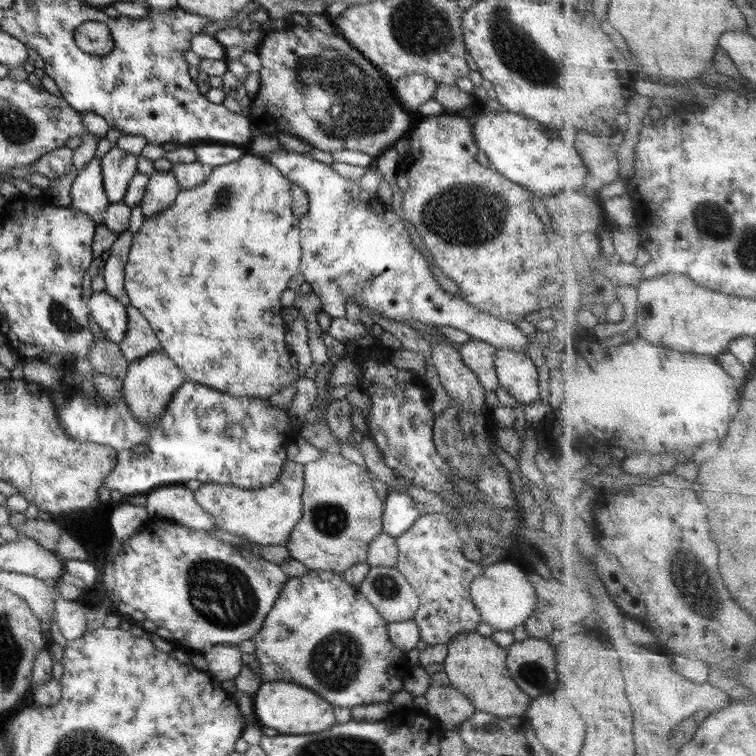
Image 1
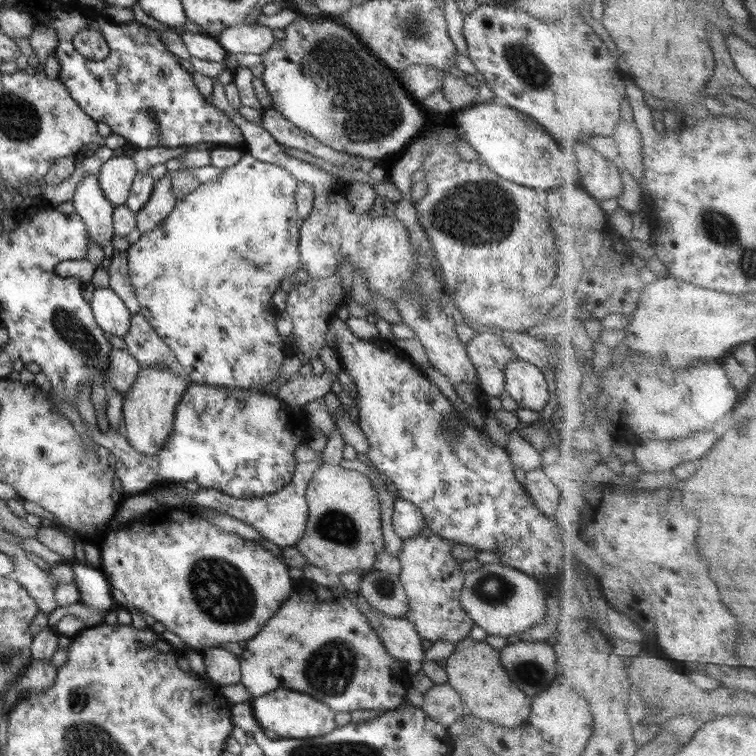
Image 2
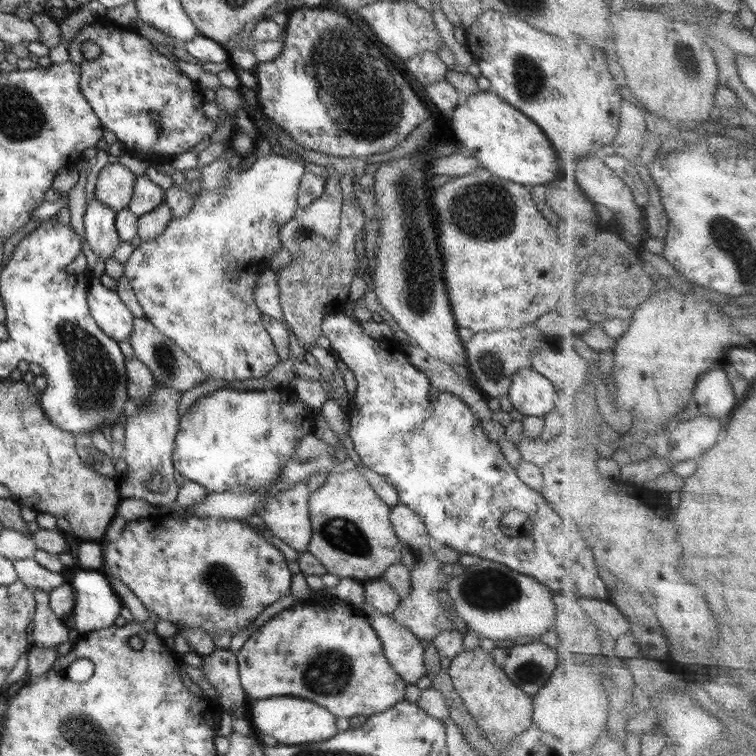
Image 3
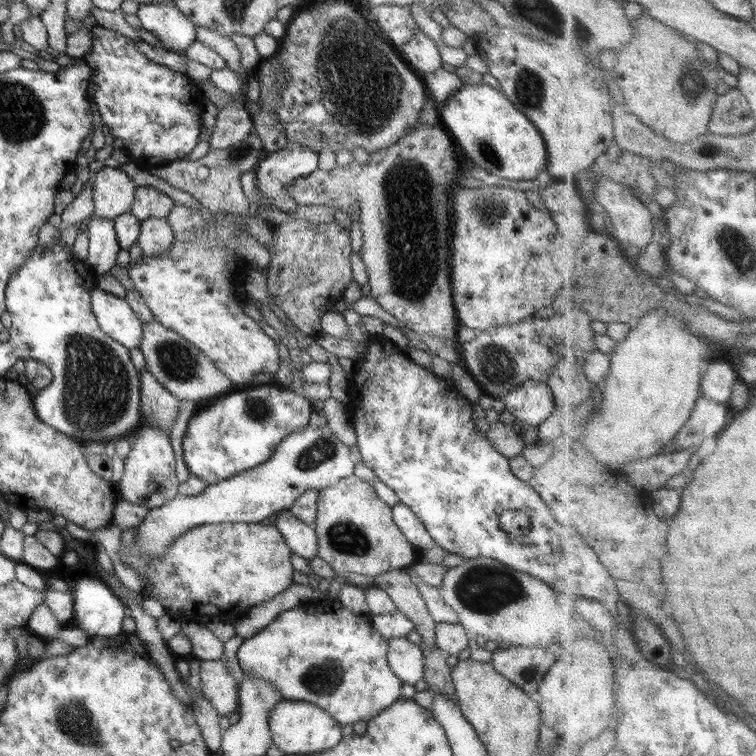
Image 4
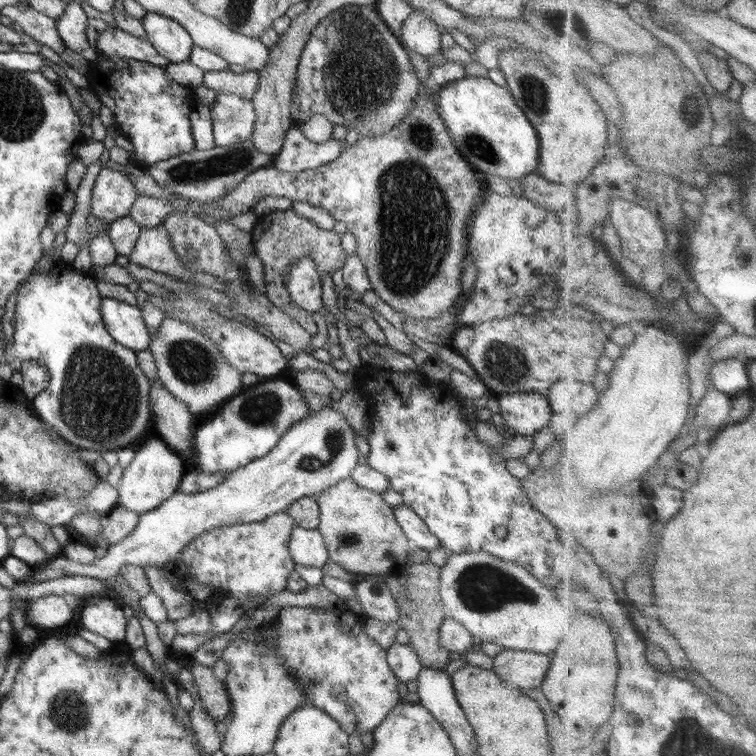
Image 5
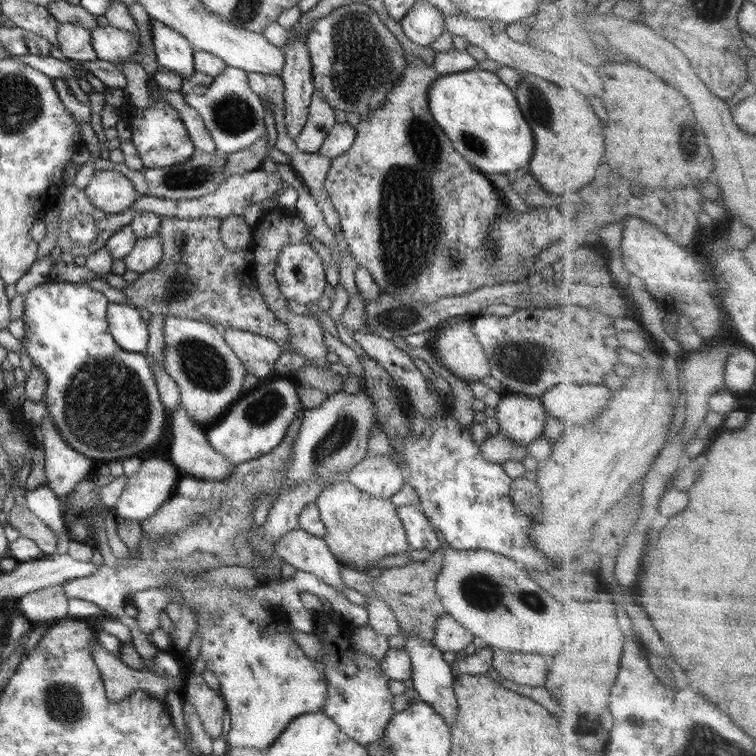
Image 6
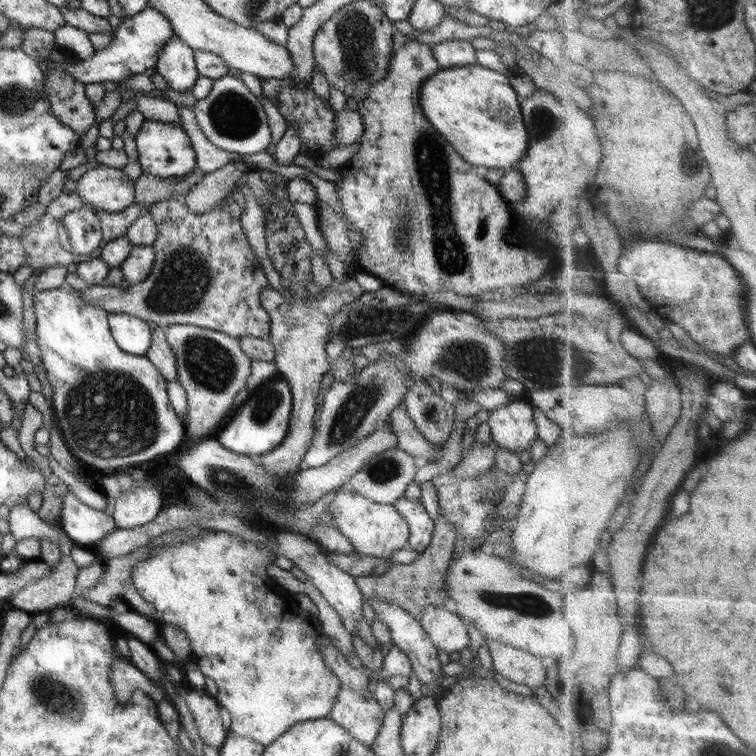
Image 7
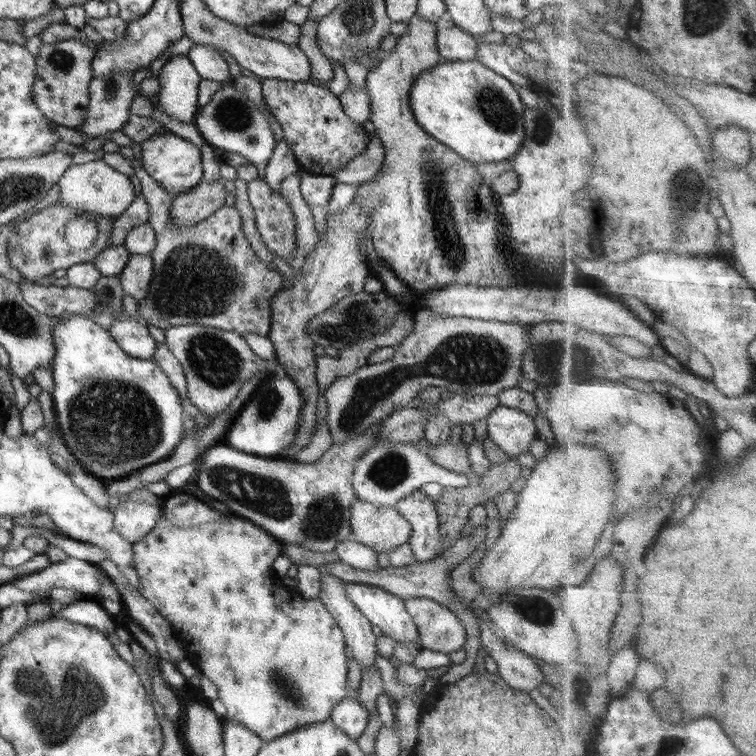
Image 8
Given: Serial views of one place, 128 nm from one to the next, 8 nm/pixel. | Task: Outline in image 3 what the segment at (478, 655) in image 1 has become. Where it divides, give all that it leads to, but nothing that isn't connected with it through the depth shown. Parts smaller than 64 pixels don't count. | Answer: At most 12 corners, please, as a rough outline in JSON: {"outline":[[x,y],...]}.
{"outline":[[479,647],[447,674],[500,754],[533,726],[532,696]]}

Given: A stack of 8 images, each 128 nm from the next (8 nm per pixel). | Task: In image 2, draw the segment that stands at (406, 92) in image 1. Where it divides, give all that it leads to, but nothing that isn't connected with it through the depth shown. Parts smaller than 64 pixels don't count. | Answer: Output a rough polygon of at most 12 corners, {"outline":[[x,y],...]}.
{"outline":[[432,65],[399,71],[400,82],[416,101],[441,90],[447,74]]}

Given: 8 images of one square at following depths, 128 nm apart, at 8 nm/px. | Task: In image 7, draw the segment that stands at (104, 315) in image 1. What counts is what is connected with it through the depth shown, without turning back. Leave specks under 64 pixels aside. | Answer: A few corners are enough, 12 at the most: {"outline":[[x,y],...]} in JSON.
{"outline":[[132,314],[108,315],[117,345],[138,356],[151,344],[148,322]]}

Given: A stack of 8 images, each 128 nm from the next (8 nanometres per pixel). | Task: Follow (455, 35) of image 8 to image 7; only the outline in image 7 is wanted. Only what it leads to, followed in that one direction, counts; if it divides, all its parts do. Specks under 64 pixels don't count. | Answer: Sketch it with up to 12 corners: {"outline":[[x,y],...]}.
{"outline":[[466,39],[431,45],[442,69],[478,64]]}

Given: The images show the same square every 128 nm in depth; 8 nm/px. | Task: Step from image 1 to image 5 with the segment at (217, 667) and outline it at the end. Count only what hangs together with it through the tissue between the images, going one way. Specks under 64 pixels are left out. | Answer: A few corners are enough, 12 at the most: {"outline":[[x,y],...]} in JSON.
{"outline":[[194,663],[191,674],[204,710],[222,721],[232,708],[212,668]]}

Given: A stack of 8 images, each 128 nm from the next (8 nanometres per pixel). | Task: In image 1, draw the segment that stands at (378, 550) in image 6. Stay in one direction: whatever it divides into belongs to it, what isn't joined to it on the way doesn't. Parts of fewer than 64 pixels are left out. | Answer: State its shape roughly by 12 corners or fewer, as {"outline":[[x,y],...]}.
{"outline":[[339,448],[304,465],[290,558],[367,562],[383,501]]}

